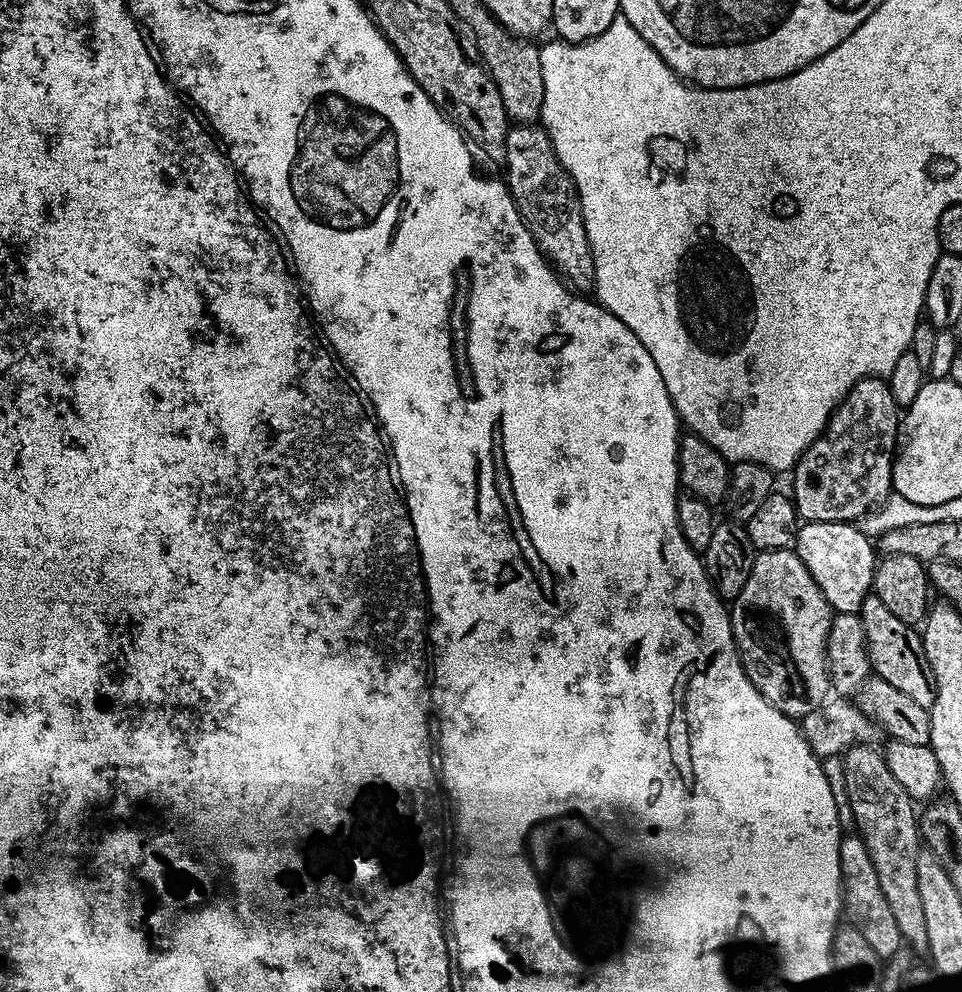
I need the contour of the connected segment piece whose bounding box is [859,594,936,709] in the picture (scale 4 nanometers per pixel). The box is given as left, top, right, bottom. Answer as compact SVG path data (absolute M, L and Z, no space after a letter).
M870 594L862 602L859 610L862 626L865 628L865 642L868 647L871 671L890 682L902 694L914 698L918 706L931 708L934 702L936 686L932 682L930 662L926 658L926 650L921 633L913 625L902 622L875 594Z

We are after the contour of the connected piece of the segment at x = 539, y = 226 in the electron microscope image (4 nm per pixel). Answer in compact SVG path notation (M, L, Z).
M513 123L506 134L506 154L502 161L508 167L506 183L516 209L530 230L537 248L573 289L588 290L596 283L592 247L584 225L584 211L572 175L556 157L548 129L539 123Z

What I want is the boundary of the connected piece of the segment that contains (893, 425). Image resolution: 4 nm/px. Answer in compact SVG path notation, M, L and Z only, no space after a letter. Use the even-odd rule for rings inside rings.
M867 376L848 391L836 407L824 432L800 456L791 473L790 495L796 502L796 515L804 522L859 522L862 517L883 506L893 495L892 462L898 451L898 433L902 423L902 408L897 404L887 379Z

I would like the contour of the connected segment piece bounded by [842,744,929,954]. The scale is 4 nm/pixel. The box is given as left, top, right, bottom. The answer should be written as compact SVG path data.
M855 744L845 749L842 757L846 794L852 811L851 823L866 842L866 850L870 850L870 862L874 862L882 894L894 914L903 941L913 953L927 953L929 939L917 880L917 858L922 852L922 839L912 796L899 785L898 778L890 774L890 766L886 766L884 753L879 747Z

